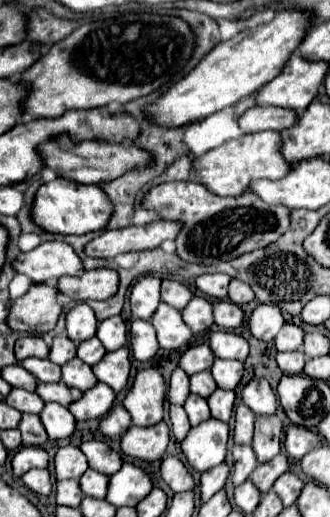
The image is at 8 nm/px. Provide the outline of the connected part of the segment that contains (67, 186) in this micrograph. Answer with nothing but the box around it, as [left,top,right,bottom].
[31,179,113,235]

